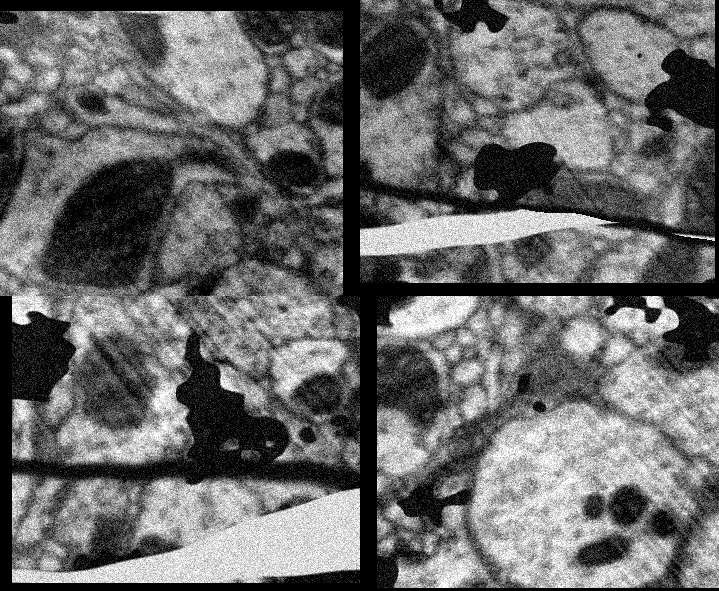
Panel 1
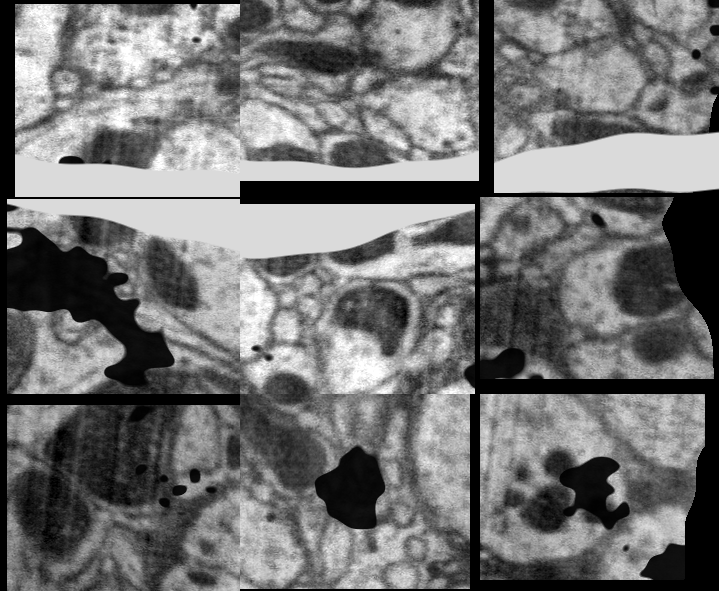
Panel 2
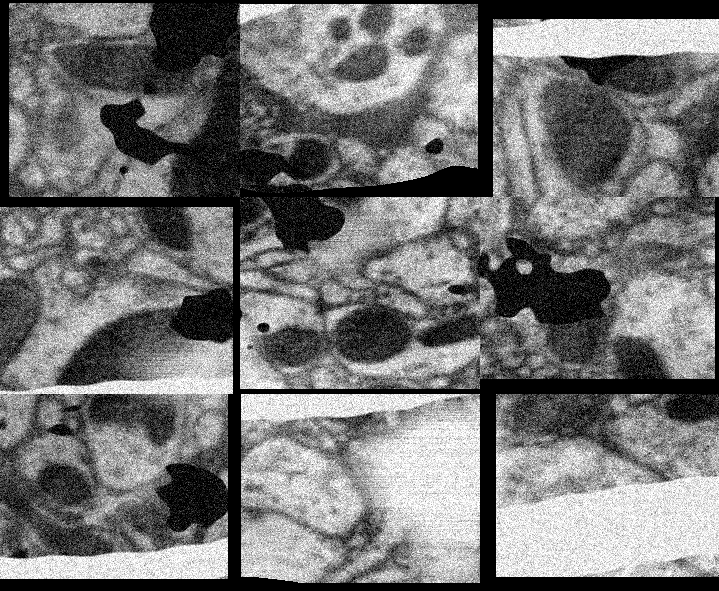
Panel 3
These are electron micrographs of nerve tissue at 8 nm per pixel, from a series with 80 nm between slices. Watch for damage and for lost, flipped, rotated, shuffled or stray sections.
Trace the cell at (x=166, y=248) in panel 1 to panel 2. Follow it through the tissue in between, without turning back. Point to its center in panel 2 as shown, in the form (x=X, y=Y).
(x=196, y=445)

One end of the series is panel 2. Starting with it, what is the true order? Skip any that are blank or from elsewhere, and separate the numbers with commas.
2, 3, 1

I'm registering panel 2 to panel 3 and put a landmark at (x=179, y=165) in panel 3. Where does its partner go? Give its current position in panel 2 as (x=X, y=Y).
(x=631, y=265)

